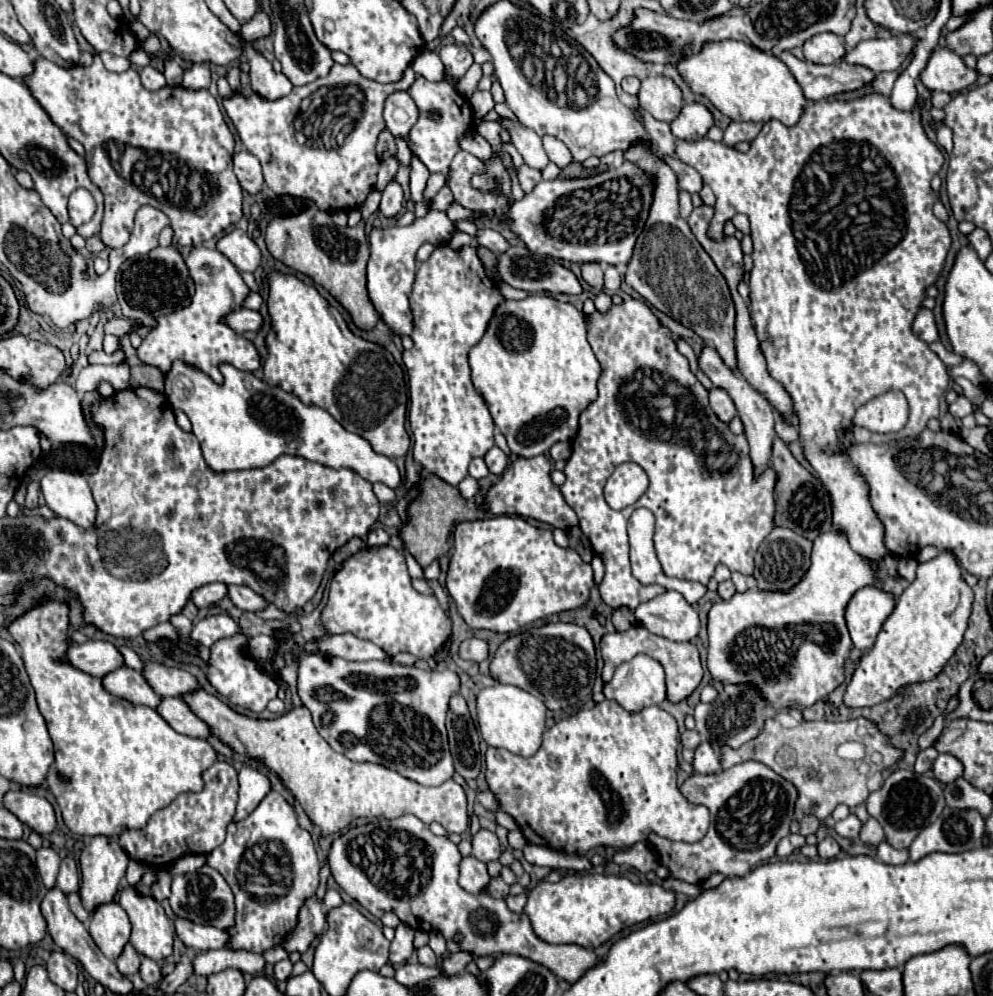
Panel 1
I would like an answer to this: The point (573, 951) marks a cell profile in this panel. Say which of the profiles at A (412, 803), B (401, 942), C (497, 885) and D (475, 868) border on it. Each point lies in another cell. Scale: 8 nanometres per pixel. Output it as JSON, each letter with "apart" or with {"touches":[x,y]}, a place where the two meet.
{"A":{"touches":[400,816]},"B":{"touches":[408,924]},"C":{"touches":[493,896]},"D":{"touches":[462,886]}}

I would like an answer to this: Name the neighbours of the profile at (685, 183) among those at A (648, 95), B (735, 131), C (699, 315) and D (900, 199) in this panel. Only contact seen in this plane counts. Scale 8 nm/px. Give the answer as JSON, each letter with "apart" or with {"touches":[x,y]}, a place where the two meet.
{"A":"apart","B":"apart","C":{"touches":[672,170]},"D":{"touches":[693,167]}}

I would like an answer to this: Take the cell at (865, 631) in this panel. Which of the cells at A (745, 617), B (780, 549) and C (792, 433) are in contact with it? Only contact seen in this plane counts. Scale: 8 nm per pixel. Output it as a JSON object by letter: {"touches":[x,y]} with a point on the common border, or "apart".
{"A":{"touches":[844,613]},"B":"apart","C":"apart"}

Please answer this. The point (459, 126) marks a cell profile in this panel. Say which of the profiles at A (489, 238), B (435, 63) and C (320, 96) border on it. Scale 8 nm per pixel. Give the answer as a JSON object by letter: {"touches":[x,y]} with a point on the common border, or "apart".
{"A":"apart","B":{"touches":[435,81]},"C":{"touches":[412,84]}}

